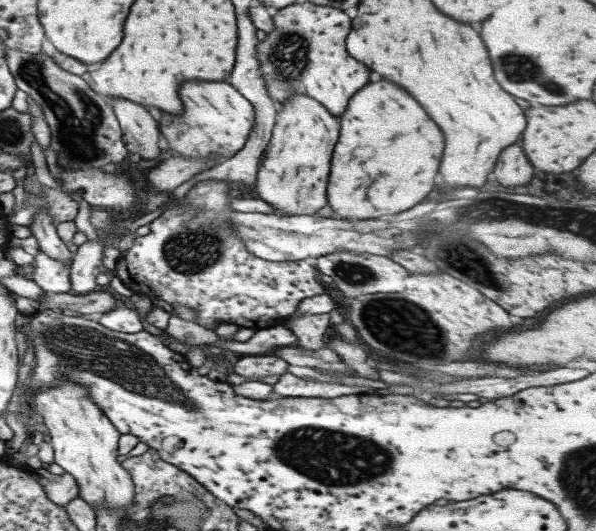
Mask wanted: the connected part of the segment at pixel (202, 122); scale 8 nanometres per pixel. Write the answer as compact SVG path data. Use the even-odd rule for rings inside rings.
M188 81L180 85L182 113L178 117L160 113L160 133L168 147L184 159L200 159L210 169L230 159L246 141L255 122L252 104L230 83L220 81Z

